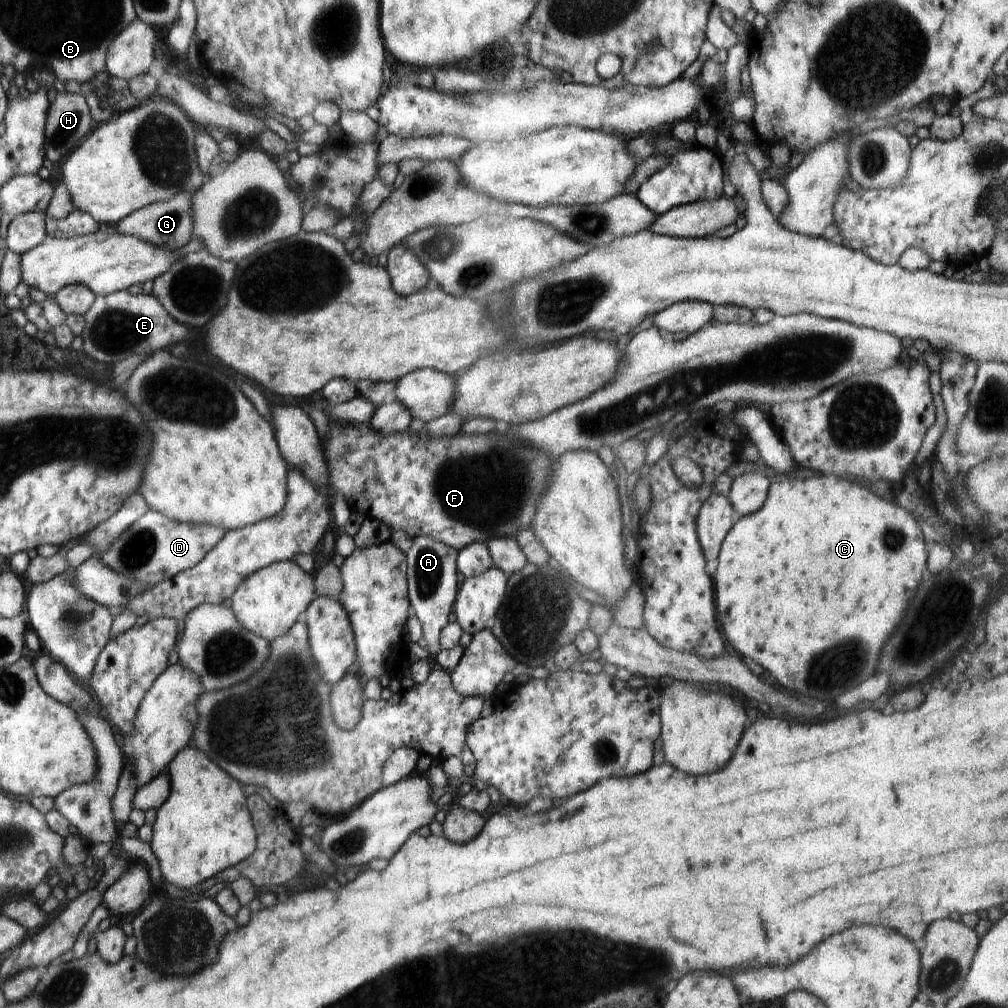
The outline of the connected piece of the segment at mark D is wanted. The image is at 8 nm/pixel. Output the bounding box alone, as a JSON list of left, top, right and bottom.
[102,509,228,587]

